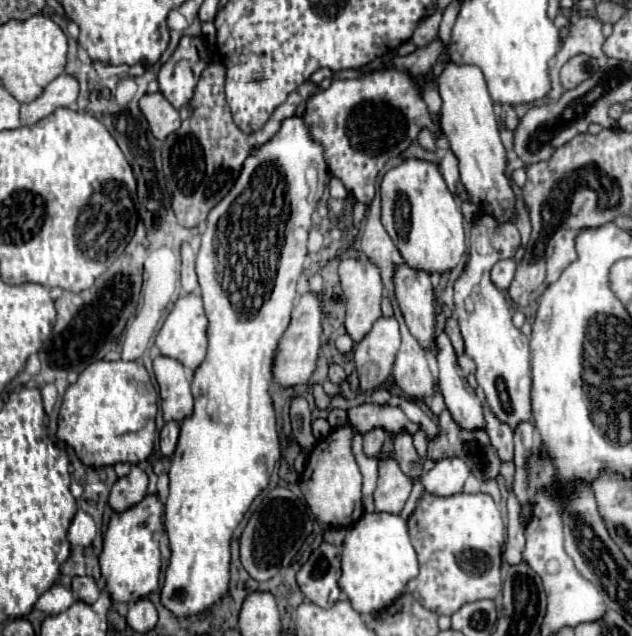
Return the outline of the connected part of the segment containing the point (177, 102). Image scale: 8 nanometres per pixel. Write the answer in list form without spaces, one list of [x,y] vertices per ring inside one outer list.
[[[182,37],[174,55],[158,71],[160,93],[176,109],[188,107],[200,73],[208,65],[208,55],[200,47],[206,47],[200,37]]]

